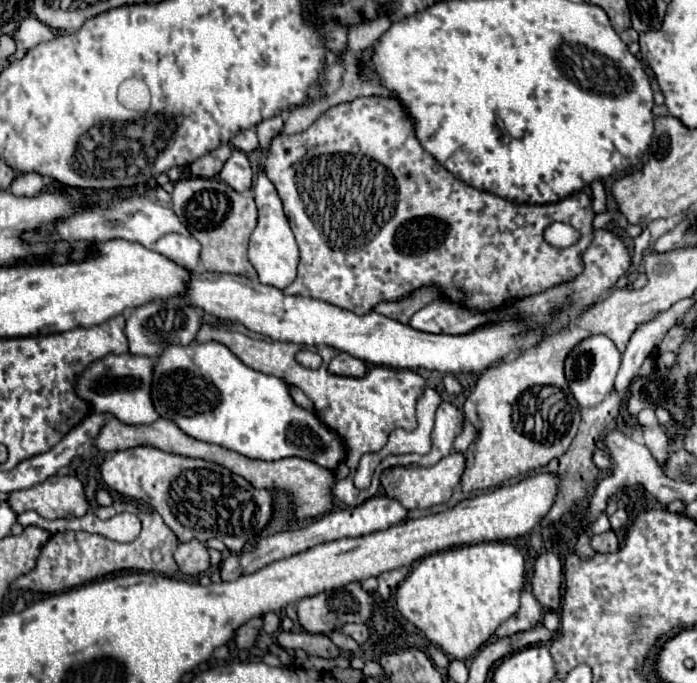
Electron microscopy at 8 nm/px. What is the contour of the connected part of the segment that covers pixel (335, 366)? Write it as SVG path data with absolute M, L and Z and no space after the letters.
M339 352L331 364L329 364L329 372L335 376L351 376L351 378L363 378L367 372L367 366L363 360L349 356L347 352Z

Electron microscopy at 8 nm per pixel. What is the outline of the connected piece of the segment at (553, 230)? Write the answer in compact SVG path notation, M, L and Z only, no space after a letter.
M553 222L545 228L543 238L551 246L571 246L571 244L575 244L575 240L579 240L579 232L575 232L573 228L569 228L563 222Z

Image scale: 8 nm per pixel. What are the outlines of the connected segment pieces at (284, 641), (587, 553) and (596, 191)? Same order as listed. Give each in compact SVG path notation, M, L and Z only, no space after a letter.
M279 632L277 642L285 650L305 650L309 656L319 656L319 658L337 658L341 654L341 650L325 634Z
M583 532L577 540L577 546L575 546L575 552L583 558L591 558L595 554L595 550L591 548L591 534L589 532Z
M597 180L591 184L592 190L592 208L595 214L605 212L606 206L606 194L604 186L601 180Z

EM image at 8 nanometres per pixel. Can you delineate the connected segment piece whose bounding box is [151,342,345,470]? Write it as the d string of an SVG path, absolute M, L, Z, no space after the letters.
M205 342L193 346L165 346L153 366L151 400L161 418L173 420L187 436L203 440L209 444L219 444L231 448L247 458L257 460L281 460L287 456L299 456L311 460L323 468L335 470L345 456L343 442L329 428L319 424L313 412L297 406L289 394L289 386L275 376L265 376L249 366L245 366L227 346L219 342Z

